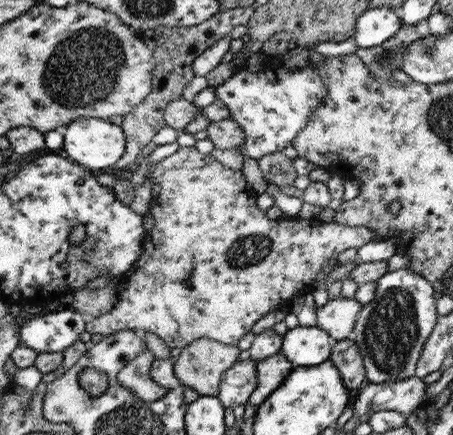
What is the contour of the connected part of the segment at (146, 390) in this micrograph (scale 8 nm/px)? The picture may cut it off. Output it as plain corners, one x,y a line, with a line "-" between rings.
147,346
142,353
126,364
117,377
122,387
133,391
133,394
143,402
156,401
162,392
158,383
150,377
150,368
152,368
154,360
156,360
156,356

